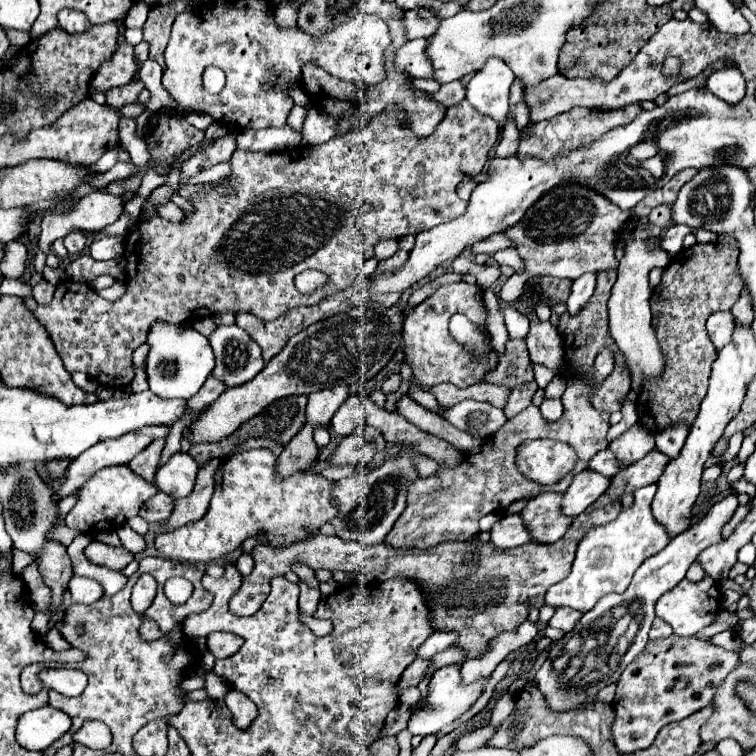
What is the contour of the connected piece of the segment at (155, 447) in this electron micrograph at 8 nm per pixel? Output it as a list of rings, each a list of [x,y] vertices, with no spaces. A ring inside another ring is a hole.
[[[164,440],[152,442],[144,452],[140,452],[138,456],[134,456],[128,462],[128,468],[132,468],[132,472],[140,474],[140,478],[144,478],[148,482],[154,482],[154,474],[156,474],[156,466],[158,466],[162,448],[164,448]]]

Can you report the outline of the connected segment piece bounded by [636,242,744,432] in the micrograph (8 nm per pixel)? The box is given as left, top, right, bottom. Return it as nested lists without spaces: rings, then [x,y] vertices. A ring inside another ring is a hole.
[[[694,244],[670,260],[662,282],[654,288],[650,298],[652,326],[658,344],[666,354],[666,362],[660,378],[646,380],[636,400],[638,424],[646,430],[662,432],[676,424],[690,426],[696,420],[700,402],[708,390],[710,366],[718,354],[708,338],[706,320],[718,310],[732,310],[742,288],[744,282],[738,272],[738,248],[730,248],[728,244]]]

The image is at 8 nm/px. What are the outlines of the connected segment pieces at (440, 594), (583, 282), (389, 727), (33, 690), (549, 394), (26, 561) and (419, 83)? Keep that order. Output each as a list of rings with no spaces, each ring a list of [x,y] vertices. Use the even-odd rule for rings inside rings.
[[[654,448],[642,460],[638,460],[630,468],[622,470],[618,476],[612,478],[610,490],[604,496],[600,496],[592,504],[592,508],[588,508],[588,510],[584,510],[584,514],[576,516],[572,520],[568,532],[554,544],[528,542],[528,544],[522,544],[520,548],[512,548],[512,550],[498,550],[490,542],[480,544],[480,548],[476,548],[476,552],[472,552],[472,560],[476,560],[476,568],[472,568],[472,572],[468,572],[468,568],[464,568],[464,564],[468,564],[468,556],[466,556],[468,546],[464,546],[460,542],[444,542],[444,544],[440,544],[440,550],[438,550],[438,546],[428,548],[428,550],[416,550],[416,548],[392,550],[386,544],[368,548],[358,542],[344,542],[338,536],[316,534],[304,542],[294,544],[290,550],[274,552],[274,560],[280,562],[280,564],[274,562],[274,566],[282,572],[268,572],[268,550],[264,550],[260,546],[258,550],[254,550],[254,570],[242,580],[242,586],[232,596],[232,602],[228,602],[228,608],[236,616],[252,616],[260,608],[260,606],[252,606],[252,604],[262,604],[270,592],[270,578],[274,578],[278,574],[282,574],[282,576],[288,574],[294,560],[308,564],[312,570],[324,568],[324,570],[358,572],[358,574],[364,574],[364,578],[376,580],[376,582],[404,576],[404,578],[410,578],[410,580],[416,580],[422,584],[424,594],[428,598],[428,608],[432,612],[432,628],[440,630],[440,632],[460,634],[462,640],[456,640],[452,646],[462,648],[466,660],[476,658],[480,652],[484,652],[484,648],[488,648],[490,640],[494,640],[502,632],[514,632],[528,618],[530,606],[540,606],[546,590],[552,584],[558,584],[560,580],[564,580],[564,576],[568,576],[568,572],[572,568],[576,546],[578,546],[580,538],[584,536],[584,532],[596,528],[598,524],[608,524],[618,516],[622,506],[620,506],[620,502],[614,500],[614,496],[632,494],[640,486],[654,484],[662,476],[668,460],[670,458],[666,454],[662,454],[658,448]]]
[[[586,273],[584,276],[580,276],[580,278],[572,284],[572,294],[570,294],[570,298],[566,300],[568,312],[570,312],[570,314],[572,314],[572,312],[578,312],[578,310],[584,306],[584,302],[592,297],[595,287],[596,274]]]
[[[398,704],[398,708],[394,708],[394,710],[388,714],[388,722],[386,722],[386,728],[382,730],[382,736],[398,734],[400,730],[406,728],[406,722],[408,722],[408,720],[410,720],[408,706],[406,706],[406,704]]]
[[[30,664],[30,666],[24,668],[24,672],[22,672],[22,688],[24,688],[26,694],[38,694],[38,692],[40,692],[42,684],[38,682],[36,674],[38,674],[42,668],[44,668],[44,664]]]
[[[556,376],[546,388],[546,398],[560,398],[564,394],[564,390],[566,390],[566,382]]]
[[[13,549],[13,564],[12,572],[17,576],[21,576],[24,568],[30,565],[34,561],[32,555],[29,555],[23,551]]]
[[[412,80],[412,88],[420,90],[420,92],[426,92],[426,94],[432,94],[440,88],[440,84],[434,82],[434,80]]]

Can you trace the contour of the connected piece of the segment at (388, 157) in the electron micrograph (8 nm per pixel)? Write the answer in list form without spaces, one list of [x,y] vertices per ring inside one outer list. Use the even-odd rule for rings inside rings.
[[[462,100],[460,104],[452,106],[446,110],[446,118],[444,122],[436,128],[436,132],[430,138],[420,138],[416,136],[408,126],[408,116],[404,116],[404,112],[400,112],[400,108],[388,108],[388,112],[382,112],[380,116],[374,116],[368,124],[364,124],[364,128],[354,128],[352,132],[348,132],[348,136],[336,136],[324,144],[316,144],[312,148],[308,146],[298,146],[292,150],[284,150],[284,152],[274,152],[274,154],[266,154],[266,152],[250,152],[250,150],[236,150],[230,158],[230,166],[232,172],[228,176],[230,188],[234,190],[228,196],[220,196],[220,192],[216,188],[206,186],[198,192],[192,194],[190,204],[194,206],[192,214],[184,214],[182,222],[168,222],[164,218],[150,218],[148,222],[136,220],[134,226],[130,228],[128,236],[124,241],[124,257],[126,258],[126,292],[116,300],[109,302],[98,296],[97,292],[90,288],[88,284],[80,282],[72,282],[64,280],[62,284],[58,284],[50,304],[36,308],[36,312],[32,312],[34,316],[40,320],[40,324],[46,328],[50,340],[54,342],[56,352],[60,354],[64,366],[68,372],[84,372],[88,374],[92,380],[96,380],[102,386],[110,386],[110,388],[126,388],[132,378],[134,378],[134,364],[132,364],[132,352],[146,342],[148,336],[148,328],[156,322],[156,320],[164,320],[170,324],[180,324],[188,318],[200,318],[212,316],[216,312],[252,312],[262,320],[276,320],[278,316],[282,316],[286,310],[296,308],[296,306],[310,306],[310,304],[318,304],[320,300],[336,294],[338,290],[350,288],[356,282],[358,270],[356,266],[360,262],[364,262],[366,258],[374,256],[374,246],[380,240],[398,240],[406,234],[418,234],[422,230],[430,230],[442,222],[454,220],[458,216],[464,214],[466,210],[466,202],[458,198],[456,194],[456,186],[466,178],[466,174],[478,174],[482,172],[486,160],[488,160],[488,152],[490,148],[496,144],[498,140],[498,132],[500,132],[500,124],[496,124],[496,120],[492,120],[490,116],[484,116],[480,112],[476,112],[476,108],[472,108],[468,104],[468,100]],[[304,270],[320,270],[328,276],[328,282],[318,288],[314,294],[300,294],[294,286],[294,278],[304,272]]]

